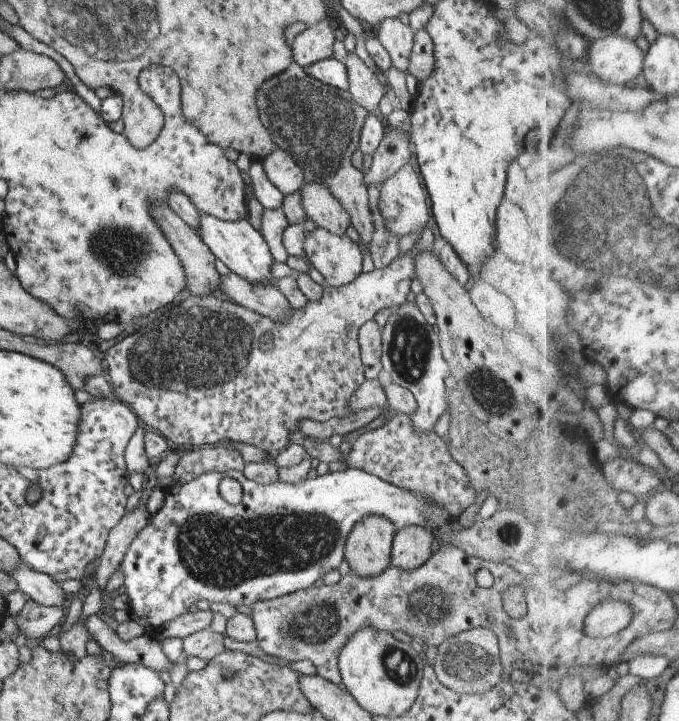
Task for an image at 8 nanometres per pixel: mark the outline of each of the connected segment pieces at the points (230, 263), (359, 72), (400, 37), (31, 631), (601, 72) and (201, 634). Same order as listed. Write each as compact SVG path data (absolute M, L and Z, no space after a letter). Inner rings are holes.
M199 214L199 220L197 220L197 234L201 239L201 242L205 244L211 251L211 254L221 260L231 273L241 276L245 279L245 282L253 284L253 286L261 286L261 284L271 284L274 286L274 279L270 273L270 267L272 265L273 258L271 258L271 252L263 236L251 224L248 220L234 220L234 221L222 221L207 216L207 214Z
M347 52L342 63L346 68L351 98L370 114L376 113L377 104L383 96L383 86L375 76L375 72L366 66L355 52Z
M385 18L385 22L379 22L371 32L385 48L391 65L403 74L407 74L407 64L411 62L409 56L414 39L414 31L409 25L402 24L397 18Z
M26 598L16 618L17 634L24 634L29 639L45 638L58 630L63 616L66 614L62 607L46 607Z
M613 34L591 42L587 64L595 76L615 86L627 84L644 75L647 53L633 38Z
M211 629L191 633L181 639L183 656L197 656L207 662L224 651L222 635Z

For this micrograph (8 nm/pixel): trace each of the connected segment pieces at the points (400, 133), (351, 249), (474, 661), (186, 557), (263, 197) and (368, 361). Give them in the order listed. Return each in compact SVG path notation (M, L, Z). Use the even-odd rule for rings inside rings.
M409 126L405 130L388 127L371 154L371 164L363 170L363 184L365 186L377 185L386 178L393 176L402 166L408 164L411 151L409 150Z
M311 226L305 231L301 249L303 249L313 270L319 272L330 287L347 284L361 274L361 252L357 244L345 235L331 234L324 228Z
M483 627L459 632L436 646L432 669L437 681L459 694L484 694L503 680L499 648L495 634Z
M341 469L340 471L329 471L329 474L325 476L315 476L315 478L305 478L299 480L297 484L285 483L285 482L266 482L256 483L243 476L242 471L230 470L223 474L217 471L204 472L199 474L197 478L193 478L191 482L185 484L175 483L164 490L163 504L152 515L150 515L145 528L141 528L137 532L137 536L133 538L133 542L127 546L125 554L121 559L121 564L117 566L118 570L121 570L123 574L123 588L125 588L125 594L128 597L127 613L133 622L137 622L139 626L143 627L145 638L156 639L162 626L165 626L165 622L171 622L177 616L183 616L192 604L200 605L203 607L206 604L212 604L226 602L231 606L251 606L253 602L261 602L261 600L273 600L273 598L279 598L285 596L285 594L291 594L298 590L305 590L309 588L318 579L331 570L337 570L339 564L343 561L343 551L345 550L345 540L349 536L349 532L353 530L353 526L361 520L361 518L367 518L368 516L381 516L385 520L389 520L393 525L394 530L401 530L405 526L420 526L433 532L437 526L441 524L448 524L451 522L449 514L445 512L445 506L433 506L425 496L421 494L413 494L413 492L407 492L407 490L401 490L373 474L369 474L359 469ZM224 476L232 477L239 482L242 490L241 502L237 504L227 503L217 490L217 486Z
M251 158L249 167L249 180L251 194L255 196L257 202L263 209L277 209L282 208L282 201L285 200L285 195L281 194L265 176L263 166L257 158Z
M373 319L361 325L361 330L358 330L358 343L365 379L375 379L379 370L382 369L380 362L382 344L380 332Z

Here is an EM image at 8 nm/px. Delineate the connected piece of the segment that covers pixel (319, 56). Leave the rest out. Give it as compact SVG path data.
M325 19L313 26L305 27L291 40L290 49L293 61L304 68L329 58L334 41L333 28Z

